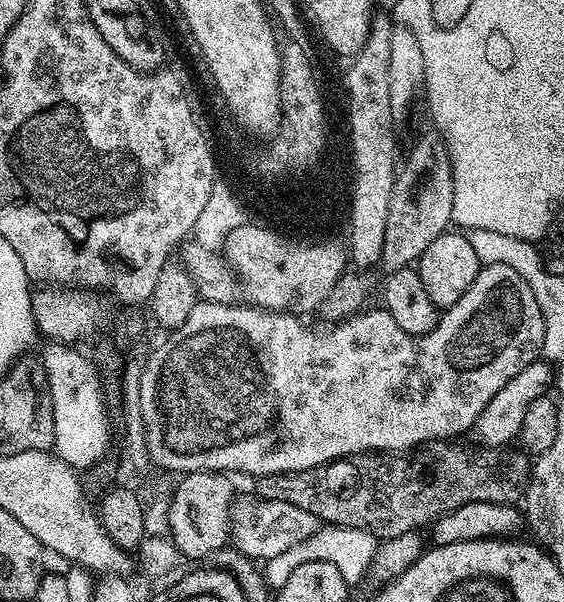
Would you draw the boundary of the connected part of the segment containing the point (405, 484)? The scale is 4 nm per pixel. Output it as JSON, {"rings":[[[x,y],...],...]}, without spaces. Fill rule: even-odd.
{"rings":[[[446,440],[441,442],[427,442],[426,445],[418,447],[417,450],[411,450],[405,454],[388,454],[385,452],[375,452],[373,454],[353,454],[350,458],[339,458],[336,462],[328,462],[324,466],[317,466],[311,470],[297,470],[291,474],[263,474],[257,479],[258,490],[257,497],[260,499],[270,499],[272,501],[287,501],[288,504],[294,504],[298,508],[304,508],[305,511],[316,516],[322,524],[331,526],[347,526],[354,529],[366,529],[375,535],[379,540],[404,536],[421,531],[421,526],[429,527],[440,516],[452,512],[456,508],[461,508],[464,504],[473,502],[491,502],[492,504],[518,504],[523,501],[524,491],[527,487],[528,479],[531,475],[531,463],[526,458],[527,455],[521,449],[510,448],[505,451],[506,462],[502,459],[503,451],[493,446],[479,446],[469,444],[465,446],[462,440]]]}

